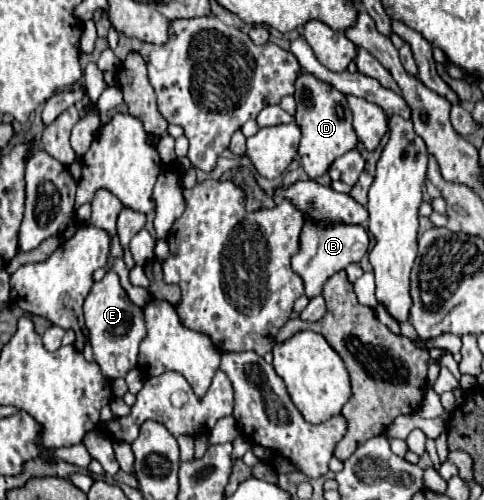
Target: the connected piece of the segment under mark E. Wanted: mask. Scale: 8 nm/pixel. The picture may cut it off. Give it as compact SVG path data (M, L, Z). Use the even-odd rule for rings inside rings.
M108 270L106 276L96 282L84 302L84 320L94 348L94 360L100 364L106 378L116 380L126 376L138 364L138 346L146 338L144 312L132 304L118 282L118 276Z

